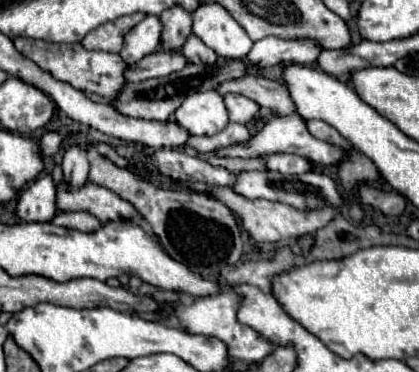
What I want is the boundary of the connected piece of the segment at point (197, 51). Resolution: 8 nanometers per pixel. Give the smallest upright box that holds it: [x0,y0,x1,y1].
[183,35,217,63]

